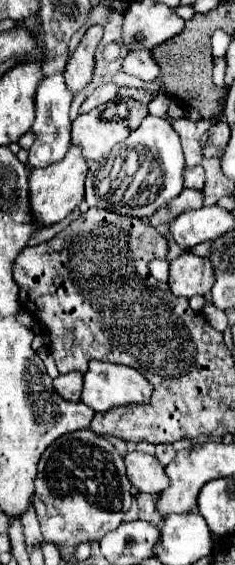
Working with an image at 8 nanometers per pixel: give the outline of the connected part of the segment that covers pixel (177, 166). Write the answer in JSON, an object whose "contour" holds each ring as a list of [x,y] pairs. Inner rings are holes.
{"contour":[[[147,115],[139,129],[135,129],[125,141],[115,145],[103,159],[89,167],[85,201],[89,207],[101,207],[121,215],[147,219],[163,203],[169,203],[183,191],[183,167],[185,161],[179,135],[171,127],[169,119]]]}

